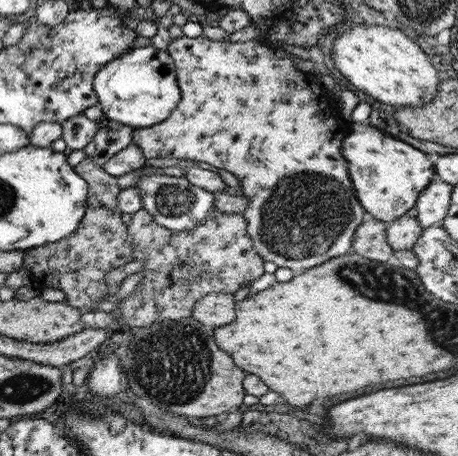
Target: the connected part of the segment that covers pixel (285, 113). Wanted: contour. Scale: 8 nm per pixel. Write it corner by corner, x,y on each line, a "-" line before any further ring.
202,36
198,38
173,39
167,44
165,50
173,62
175,68
175,79
180,90
179,100
175,108
161,122
146,128
133,129
131,134
131,145
137,146
144,158
179,158
179,160
195,160
195,162
205,162
209,166
214,166
225,172
230,172
237,178
242,187
240,194
249,199
247,208
241,213
246,220
246,233
252,242
257,256
265,262
273,262
277,267
289,268
293,272
297,270
307,270
312,266
317,266
323,261
333,257
344,255
351,251
353,231
363,218
364,210
357,200
353,185
347,174
347,163
340,153
343,138
354,127
350,121
342,122
338,118
338,107
330,98
329,92
325,90
319,78
315,75
297,71
291,61
289,52
284,51
281,46
268,46
261,44
256,39
251,42
230,42
229,40
208,40

